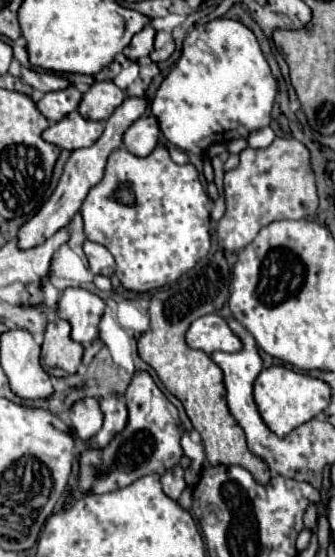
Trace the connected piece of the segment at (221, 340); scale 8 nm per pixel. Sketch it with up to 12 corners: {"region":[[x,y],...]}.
{"region":[[217,313],[195,319],[185,339],[191,349],[235,353],[241,341]]}

